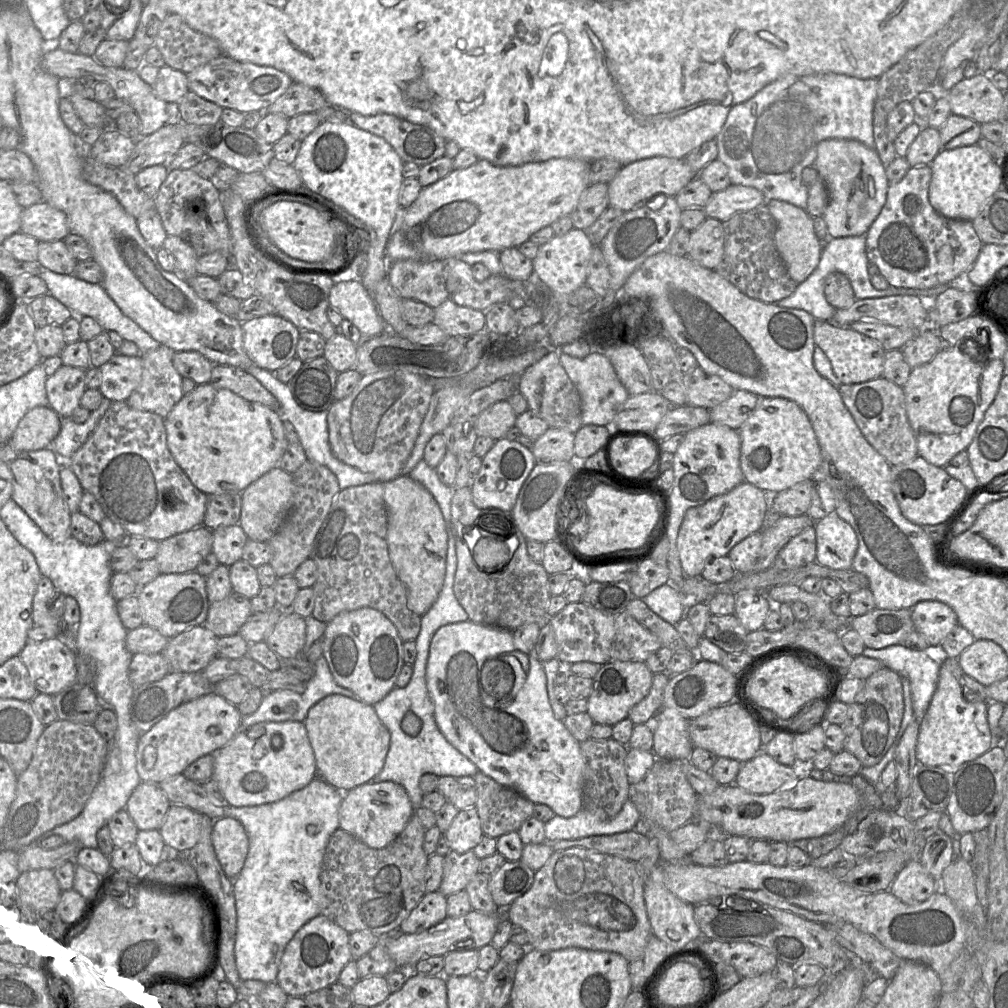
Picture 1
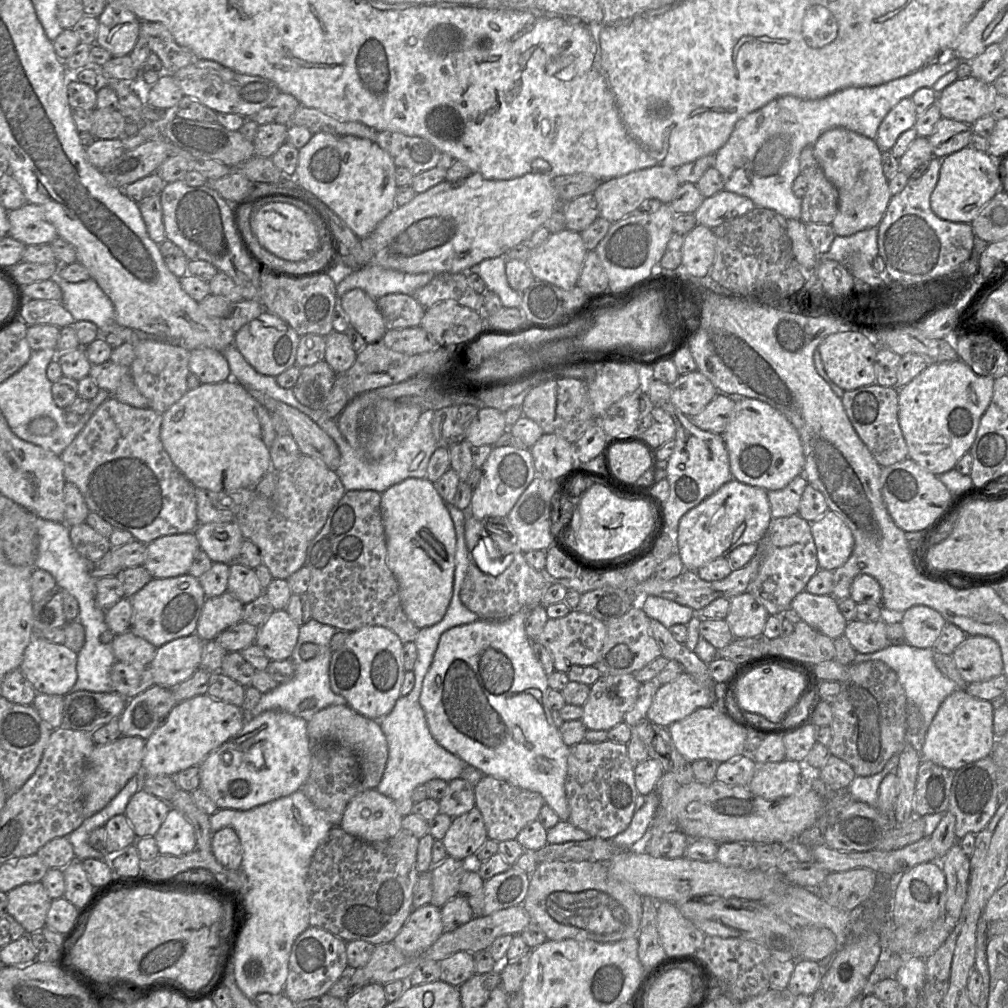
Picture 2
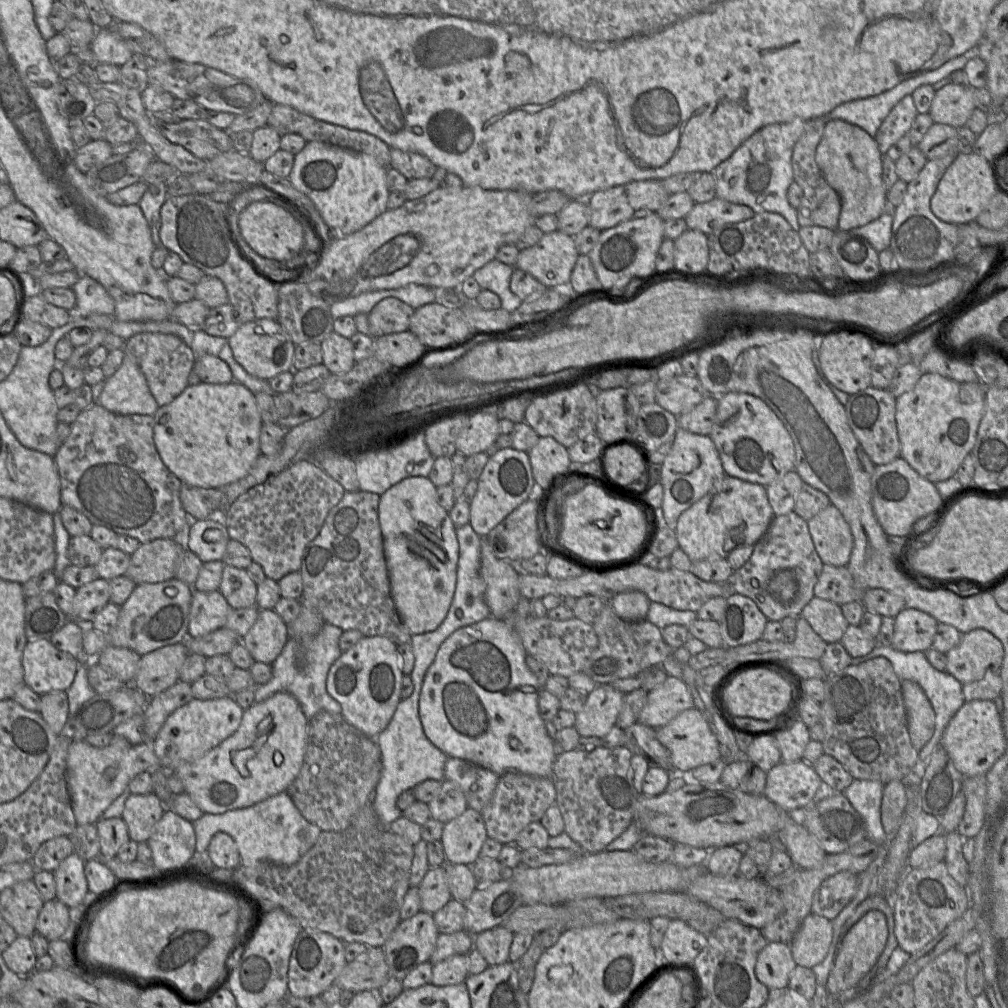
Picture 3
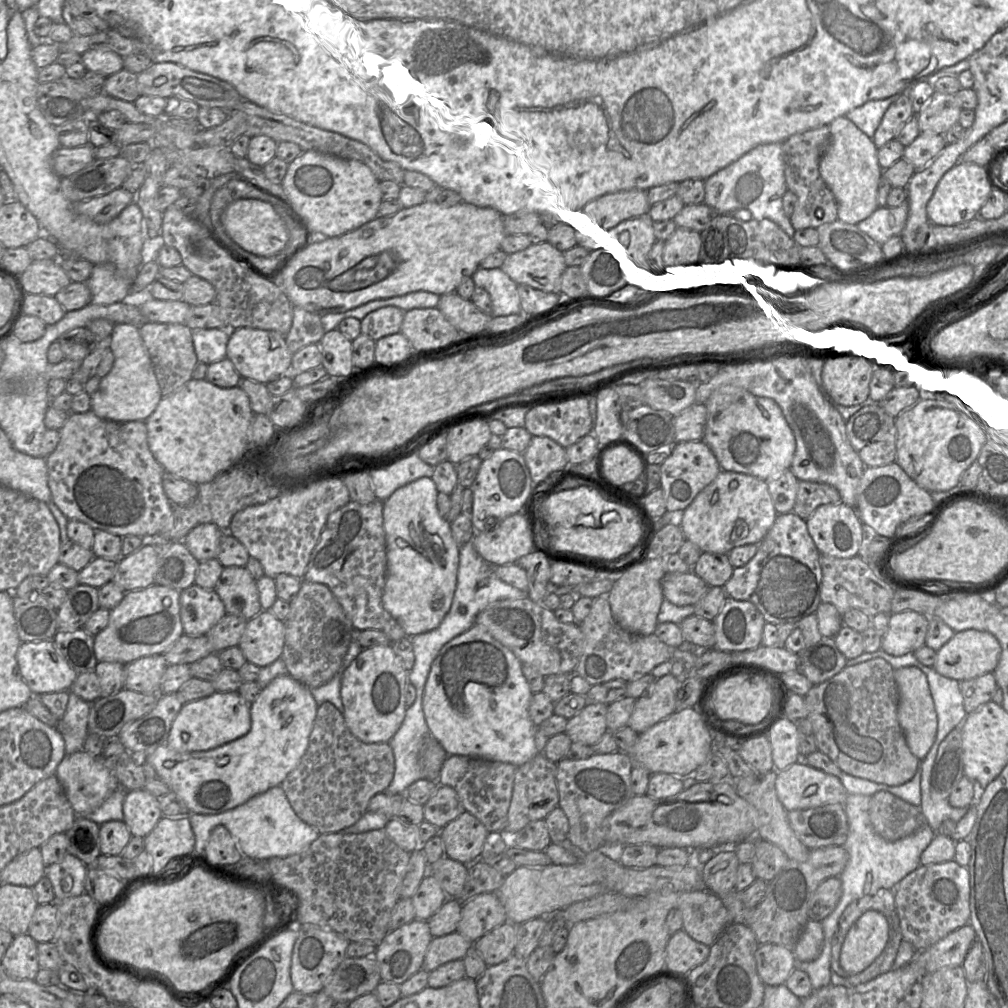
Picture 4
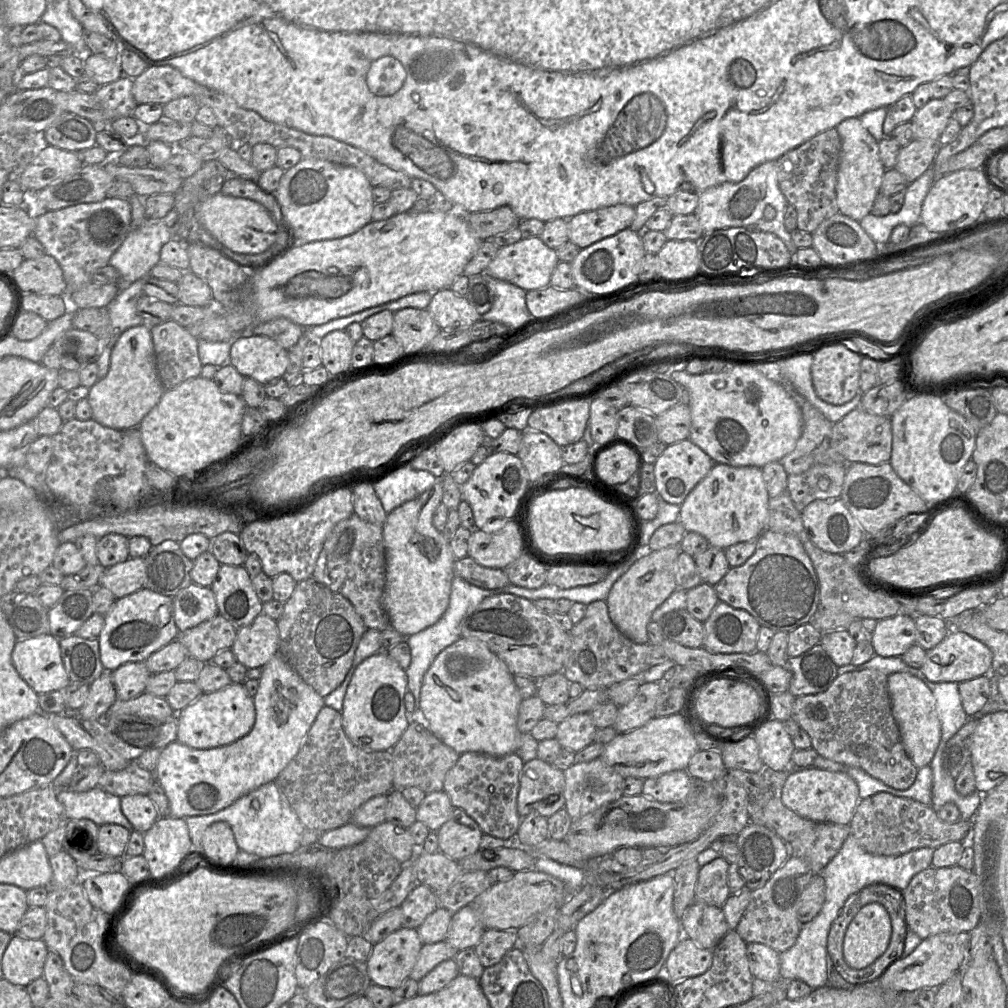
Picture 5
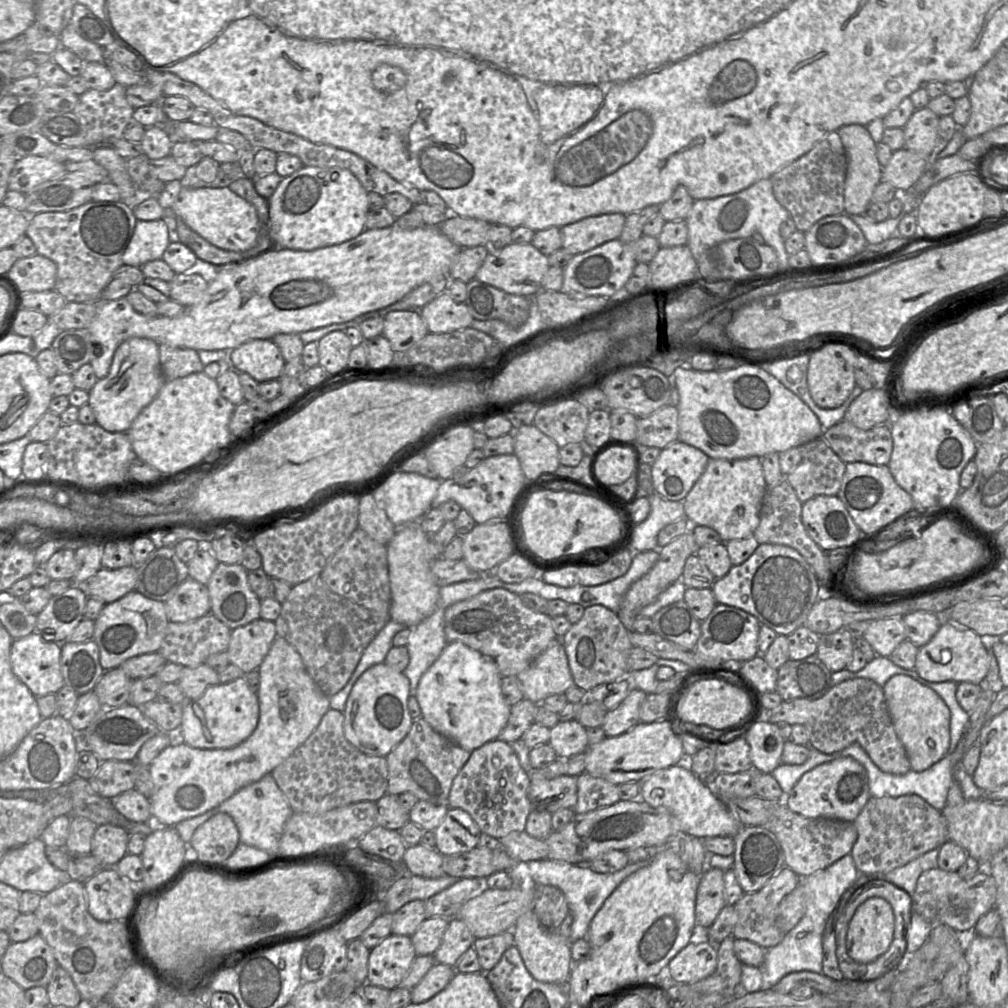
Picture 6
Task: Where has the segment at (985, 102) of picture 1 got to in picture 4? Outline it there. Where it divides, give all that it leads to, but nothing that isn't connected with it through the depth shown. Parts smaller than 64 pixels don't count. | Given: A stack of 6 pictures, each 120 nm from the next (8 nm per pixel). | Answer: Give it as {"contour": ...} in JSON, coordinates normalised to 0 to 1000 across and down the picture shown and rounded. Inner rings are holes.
{"contour":[[[928,90],[921,102],[910,112],[913,130],[937,133],[951,121],[953,109],[946,93]]]}

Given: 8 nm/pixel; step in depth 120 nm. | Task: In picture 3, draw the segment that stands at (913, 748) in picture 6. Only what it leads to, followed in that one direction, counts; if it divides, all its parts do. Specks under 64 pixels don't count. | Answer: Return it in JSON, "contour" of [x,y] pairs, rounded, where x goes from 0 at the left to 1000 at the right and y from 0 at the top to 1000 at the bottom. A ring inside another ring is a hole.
{"contour":[[[895,675],[894,683],[903,734],[906,741],[913,745],[926,730],[928,706],[911,678],[905,675]]]}

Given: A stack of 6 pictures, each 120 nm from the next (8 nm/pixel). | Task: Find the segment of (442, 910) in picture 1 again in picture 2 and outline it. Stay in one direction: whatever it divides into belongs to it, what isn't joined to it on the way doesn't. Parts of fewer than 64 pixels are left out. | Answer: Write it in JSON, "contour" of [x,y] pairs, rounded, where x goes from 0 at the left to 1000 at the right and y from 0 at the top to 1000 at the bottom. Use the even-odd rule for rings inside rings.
{"contour":[[[425,896],[408,905],[389,936],[403,947],[416,947],[439,925],[438,902]]]}

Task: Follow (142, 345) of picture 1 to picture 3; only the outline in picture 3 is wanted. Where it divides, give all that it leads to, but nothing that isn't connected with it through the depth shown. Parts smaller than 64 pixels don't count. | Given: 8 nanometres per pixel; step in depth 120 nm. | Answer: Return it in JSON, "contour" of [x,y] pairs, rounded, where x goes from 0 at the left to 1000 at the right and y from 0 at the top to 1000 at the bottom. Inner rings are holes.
{"contour":[[[80,273],[70,285],[74,291],[75,302],[71,311],[88,313],[112,313],[113,299],[103,284],[86,273]]]}

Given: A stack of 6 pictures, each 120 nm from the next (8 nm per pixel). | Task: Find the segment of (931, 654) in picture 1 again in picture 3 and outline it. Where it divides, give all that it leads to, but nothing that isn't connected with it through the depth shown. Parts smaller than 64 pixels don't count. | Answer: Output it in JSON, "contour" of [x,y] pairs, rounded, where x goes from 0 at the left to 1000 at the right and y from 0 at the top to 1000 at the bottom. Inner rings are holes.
{"contour":[[[871,639],[863,648],[857,651],[848,653],[844,652],[844,659],[850,660],[872,651],[876,651],[884,657],[886,664],[893,675],[905,675],[914,681],[928,706],[929,724],[926,730],[930,730],[929,734],[930,738],[932,738],[936,726],[941,715],[958,696],[954,685],[954,678],[952,678],[946,671],[944,671],[940,667],[935,667],[928,664],[922,658],[918,647],[916,646],[894,647],[887,644],[885,641],[877,641]]]}

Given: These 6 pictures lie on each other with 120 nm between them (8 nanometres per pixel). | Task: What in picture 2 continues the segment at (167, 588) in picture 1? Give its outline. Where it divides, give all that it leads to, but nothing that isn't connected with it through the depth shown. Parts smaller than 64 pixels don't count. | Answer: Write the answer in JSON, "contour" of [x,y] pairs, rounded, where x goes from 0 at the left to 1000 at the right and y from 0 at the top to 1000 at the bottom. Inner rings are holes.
{"contour":[[[188,569],[170,573],[151,573],[130,593],[129,626],[155,643],[173,634],[193,628],[204,591],[197,575]]]}

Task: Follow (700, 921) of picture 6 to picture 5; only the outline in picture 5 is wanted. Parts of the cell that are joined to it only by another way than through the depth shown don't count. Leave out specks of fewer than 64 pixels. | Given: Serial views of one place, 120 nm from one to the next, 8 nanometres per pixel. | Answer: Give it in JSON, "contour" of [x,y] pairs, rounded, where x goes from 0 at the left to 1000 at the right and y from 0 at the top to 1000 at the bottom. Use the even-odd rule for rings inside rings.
{"contour":[[[712,850],[694,860],[689,880],[689,895],[716,900],[725,886],[722,880],[723,856]]]}

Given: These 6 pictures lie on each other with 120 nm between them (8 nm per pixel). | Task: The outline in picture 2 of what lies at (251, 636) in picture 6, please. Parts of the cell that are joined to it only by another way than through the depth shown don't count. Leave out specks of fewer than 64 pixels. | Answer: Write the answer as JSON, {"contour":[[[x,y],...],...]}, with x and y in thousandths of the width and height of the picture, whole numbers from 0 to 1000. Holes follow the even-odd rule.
{"contour":[[[272,605],[256,623],[253,639],[269,656],[286,654],[295,639],[297,622],[284,605]]]}

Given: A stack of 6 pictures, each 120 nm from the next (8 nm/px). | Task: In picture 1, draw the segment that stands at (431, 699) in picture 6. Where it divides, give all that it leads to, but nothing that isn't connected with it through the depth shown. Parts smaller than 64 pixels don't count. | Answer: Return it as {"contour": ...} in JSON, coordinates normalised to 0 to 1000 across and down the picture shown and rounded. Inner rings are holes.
{"contour":[[[466,615],[437,622],[427,639],[423,680],[436,724],[476,766],[513,785],[530,798],[545,800],[551,809],[559,812],[568,811],[578,803],[580,756],[575,736],[550,710],[545,699],[539,659],[529,647],[522,649],[512,643],[508,626]]]}

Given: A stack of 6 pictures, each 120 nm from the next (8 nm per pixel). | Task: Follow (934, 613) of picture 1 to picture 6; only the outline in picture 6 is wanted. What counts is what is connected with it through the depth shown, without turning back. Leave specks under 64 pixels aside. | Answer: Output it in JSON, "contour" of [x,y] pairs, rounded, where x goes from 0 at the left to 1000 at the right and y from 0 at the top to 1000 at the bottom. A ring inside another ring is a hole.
{"contour":[[[879,613],[862,616],[856,629],[870,651],[882,652],[898,634],[899,622],[895,613]]]}

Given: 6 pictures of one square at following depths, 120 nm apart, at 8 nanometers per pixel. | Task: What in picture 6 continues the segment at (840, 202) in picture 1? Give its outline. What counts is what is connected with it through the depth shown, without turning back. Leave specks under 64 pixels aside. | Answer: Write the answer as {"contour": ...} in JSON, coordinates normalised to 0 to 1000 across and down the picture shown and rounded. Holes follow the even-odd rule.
{"contour":[[[842,123],[830,129],[836,142],[840,158],[840,170],[837,183],[837,211],[840,213],[858,212],[864,201],[865,192],[874,181],[875,165],[870,157],[869,142],[861,129],[854,123]]]}

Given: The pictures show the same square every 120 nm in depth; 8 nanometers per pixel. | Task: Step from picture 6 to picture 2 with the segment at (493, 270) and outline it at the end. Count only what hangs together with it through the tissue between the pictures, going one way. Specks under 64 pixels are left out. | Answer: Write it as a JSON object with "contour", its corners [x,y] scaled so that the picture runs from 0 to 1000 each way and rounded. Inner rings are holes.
{"contour":[[[560,227],[527,247],[522,261],[531,277],[566,287],[572,282],[582,250],[575,231]]]}

